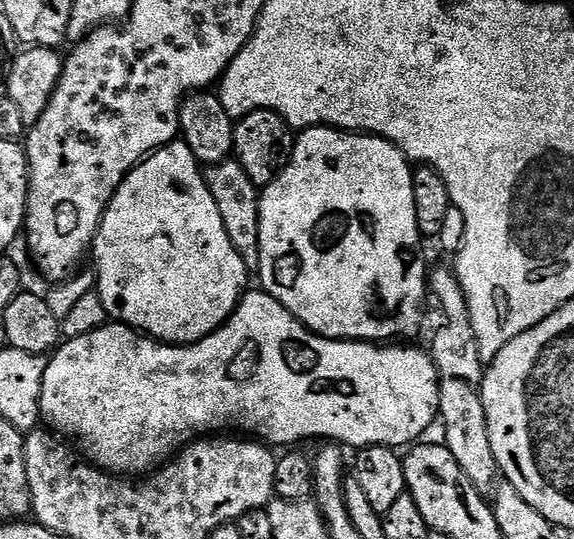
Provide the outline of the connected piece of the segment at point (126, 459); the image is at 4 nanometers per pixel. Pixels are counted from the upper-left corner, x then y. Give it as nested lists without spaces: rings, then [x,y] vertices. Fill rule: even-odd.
[[[264,291],[246,292],[242,297],[241,302],[235,307],[233,314],[226,319],[225,324],[215,330],[211,335],[207,335],[202,341],[196,341],[194,345],[166,345],[158,343],[151,337],[146,337],[145,334],[137,332],[129,325],[122,325],[120,323],[106,323],[85,335],[79,335],[77,338],[68,339],[46,360],[45,374],[43,375],[43,391],[41,392],[41,415],[44,424],[50,430],[56,431],[66,442],[72,443],[78,454],[91,465],[96,465],[98,469],[105,470],[106,473],[114,475],[149,475],[154,471],[162,468],[176,454],[178,451],[185,448],[186,445],[204,438],[206,435],[217,435],[222,431],[233,431],[229,429],[238,429],[238,434],[248,435],[250,438],[256,439],[270,447],[278,447],[277,445],[285,445],[281,447],[293,447],[296,441],[313,441],[316,437],[322,437],[322,442],[336,443],[338,446],[346,447],[345,445],[354,445],[354,450],[360,451],[366,449],[368,445],[388,445],[390,447],[404,447],[412,446],[414,443],[420,442],[421,437],[428,431],[439,417],[439,383],[437,382],[437,368],[433,362],[432,356],[428,352],[425,353],[421,349],[412,349],[412,344],[409,343],[374,343],[372,341],[336,341],[330,337],[321,337],[317,333],[312,333],[301,321],[295,319],[295,315],[291,315],[291,311],[287,311],[287,307],[283,307],[283,303],[279,303],[279,299],[275,299],[270,293]]]

